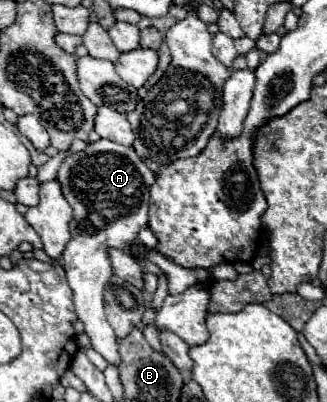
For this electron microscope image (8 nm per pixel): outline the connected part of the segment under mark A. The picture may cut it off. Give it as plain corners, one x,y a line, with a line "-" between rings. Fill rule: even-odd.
98,140
88,144
82,152
68,156
58,170
58,180
74,210
74,218
70,222
72,238
60,256
60,264
66,270
68,284
74,292
74,310
78,320
84,322
90,346
102,354
108,364
118,366
118,336
104,314
104,286
112,276
106,250
110,246
128,250
128,246
136,242
138,230
148,224
148,190
154,182
154,172
148,170
134,148
126,148
110,140

